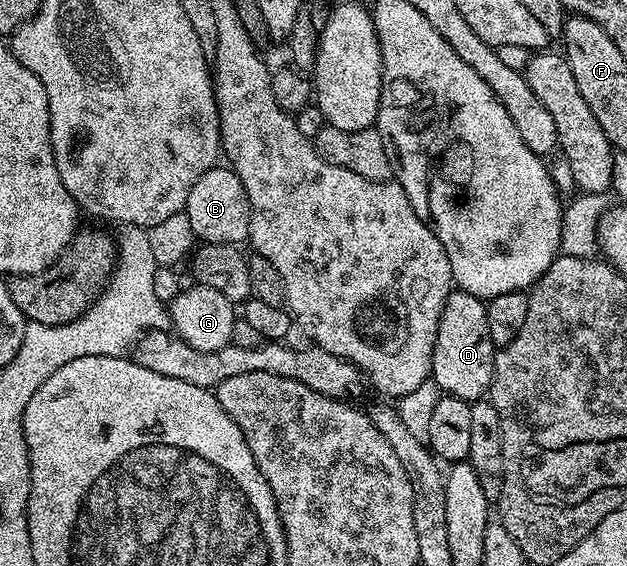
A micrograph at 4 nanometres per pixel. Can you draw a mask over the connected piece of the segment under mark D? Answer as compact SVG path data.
M452 289L437 324L437 340L433 348L431 377L440 391L469 403L480 401L491 388L496 349L489 336L487 302L464 290Z

